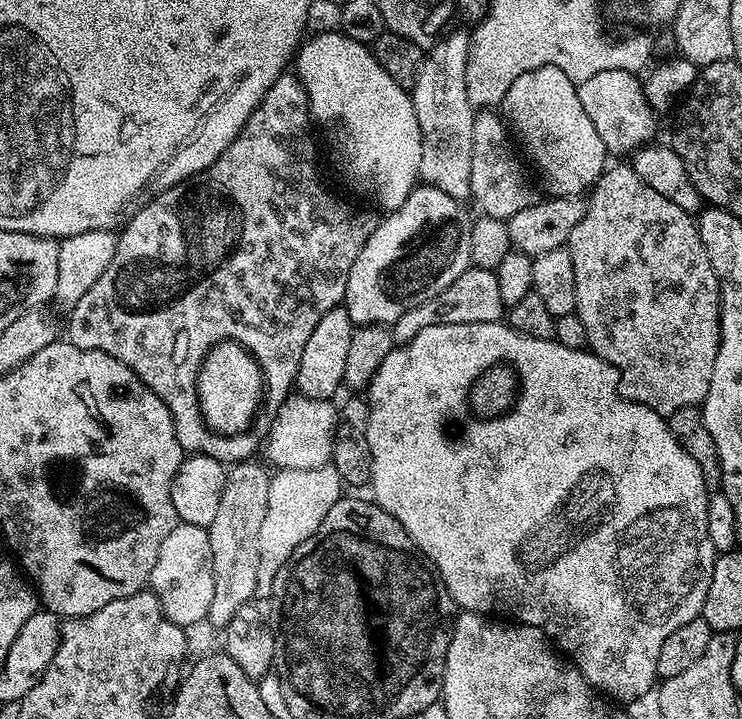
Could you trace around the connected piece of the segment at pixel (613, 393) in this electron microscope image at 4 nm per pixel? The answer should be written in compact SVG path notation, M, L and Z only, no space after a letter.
M504 322L426 326L426 330L422 330L414 338L410 338L410 342L393 347L392 352L386 354L386 358L382 358L374 378L368 384L366 389L366 395L368 395L366 397L368 405L366 438L370 442L370 458L372 459L371 499L382 510L386 510L386 514L393 516L402 525L406 534L410 534L410 538L418 546L418 550L422 550L425 558L432 561L441 582L444 583L450 594L450 598L456 603L457 609L481 614L499 614L501 617L511 618L513 621L542 629L545 636L571 663L576 665L576 669L587 678L589 684L597 692L613 701L627 702L653 691L658 680L656 667L658 666L658 650L662 650L662 642L666 642L666 638L670 638L670 634L674 634L674 630L678 630L678 626L686 626L686 622L697 619L703 613L706 590L710 590L710 574L714 574L714 562L718 553L714 542L710 542L710 530L706 530L706 506L708 505L710 489L704 484L702 470L698 470L698 462L694 462L694 458L690 458L690 454L686 454L686 450L682 450L678 438L674 438L674 434L668 428L667 419L638 402L627 400L620 394L619 383L620 374L616 368L610 366L602 358L598 358L590 350L582 348L570 350L558 343L555 338L539 340L523 336L522 333L509 328Z

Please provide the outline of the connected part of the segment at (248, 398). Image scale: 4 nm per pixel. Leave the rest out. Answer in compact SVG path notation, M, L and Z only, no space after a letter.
M232 341L216 344L208 352L196 380L200 409L208 426L224 436L247 431L263 403L263 376L251 354Z

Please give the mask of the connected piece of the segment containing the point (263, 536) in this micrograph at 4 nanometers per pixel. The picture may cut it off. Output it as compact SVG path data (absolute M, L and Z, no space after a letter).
M331 466L310 470L281 468L273 471L271 478L270 502L266 502L266 519L262 522L262 531L258 533L258 586L255 594L257 601L266 599L270 594L273 595L274 578L278 574L278 570L282 570L282 566L286 566L290 554L294 554L294 550L298 550L298 546L302 546L302 542L306 542L306 538L315 534L318 526L322 526L322 518L326 518L326 514L330 514L330 506L334 506L334 502L338 502L342 498L340 475L338 470Z

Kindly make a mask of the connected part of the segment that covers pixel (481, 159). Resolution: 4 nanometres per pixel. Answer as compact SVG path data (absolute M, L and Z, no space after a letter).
M484 110L474 122L474 142L472 143L472 184L471 199L476 200L479 211L486 216L493 216L507 222L518 210L526 210L526 206L535 204L538 193L532 189L528 176L524 173L524 164L516 157L517 149L512 149L509 129L505 121L495 111Z

